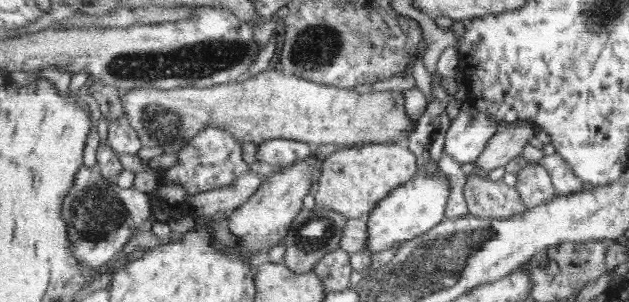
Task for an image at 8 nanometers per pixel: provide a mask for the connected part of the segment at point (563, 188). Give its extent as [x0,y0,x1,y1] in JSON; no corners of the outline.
[537,152,583,195]

